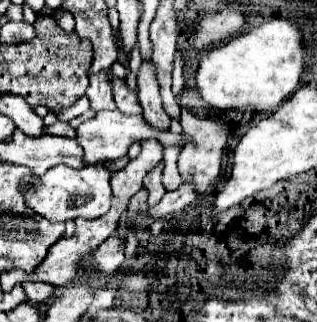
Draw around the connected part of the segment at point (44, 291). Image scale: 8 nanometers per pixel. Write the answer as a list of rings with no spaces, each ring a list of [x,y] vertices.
[[[36,281],[36,283],[24,283],[22,287],[24,287],[26,295],[28,295],[30,299],[34,299],[34,301],[48,301],[50,297],[54,297],[54,289],[50,289],[48,283]]]

